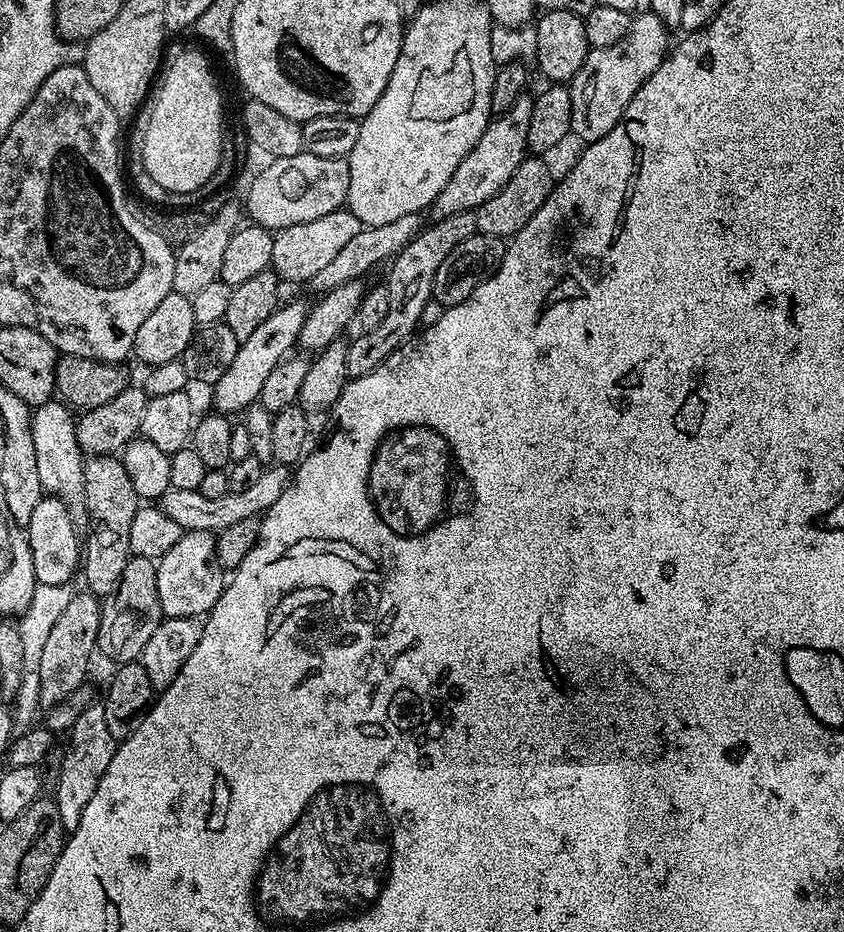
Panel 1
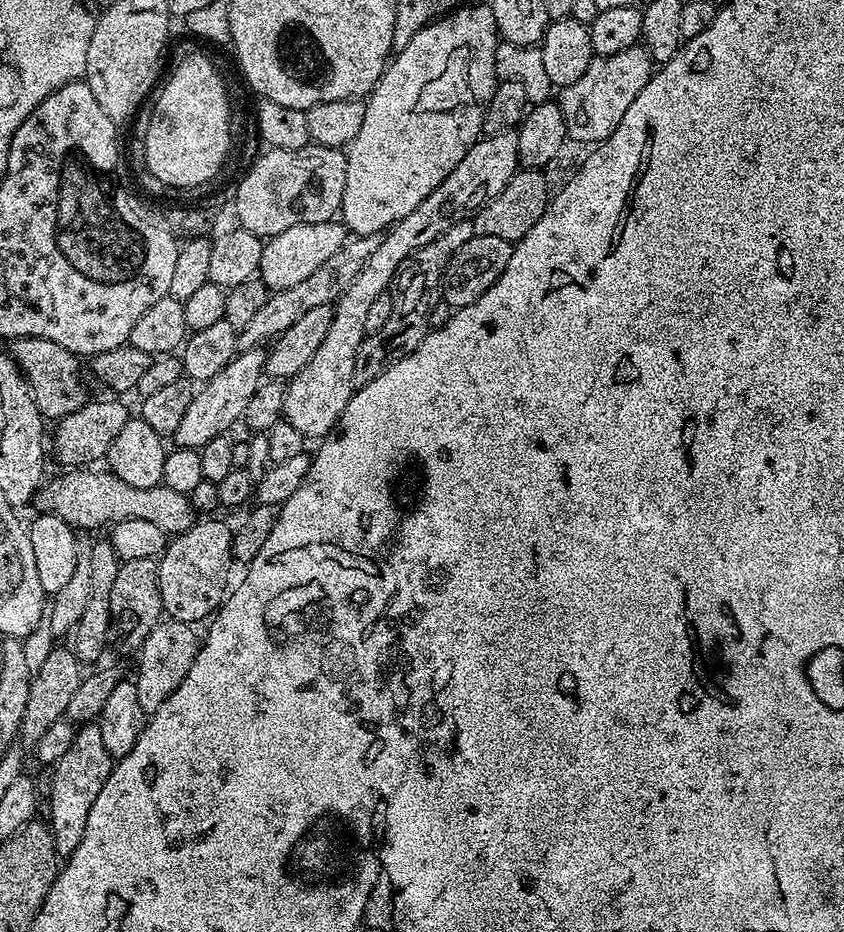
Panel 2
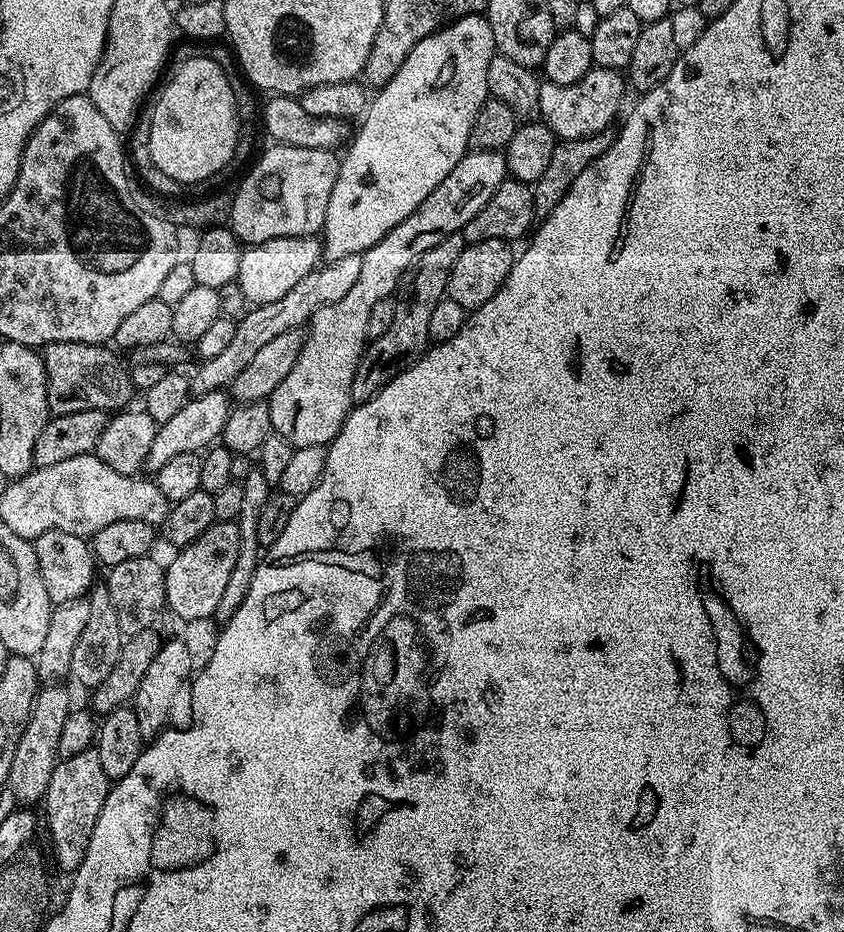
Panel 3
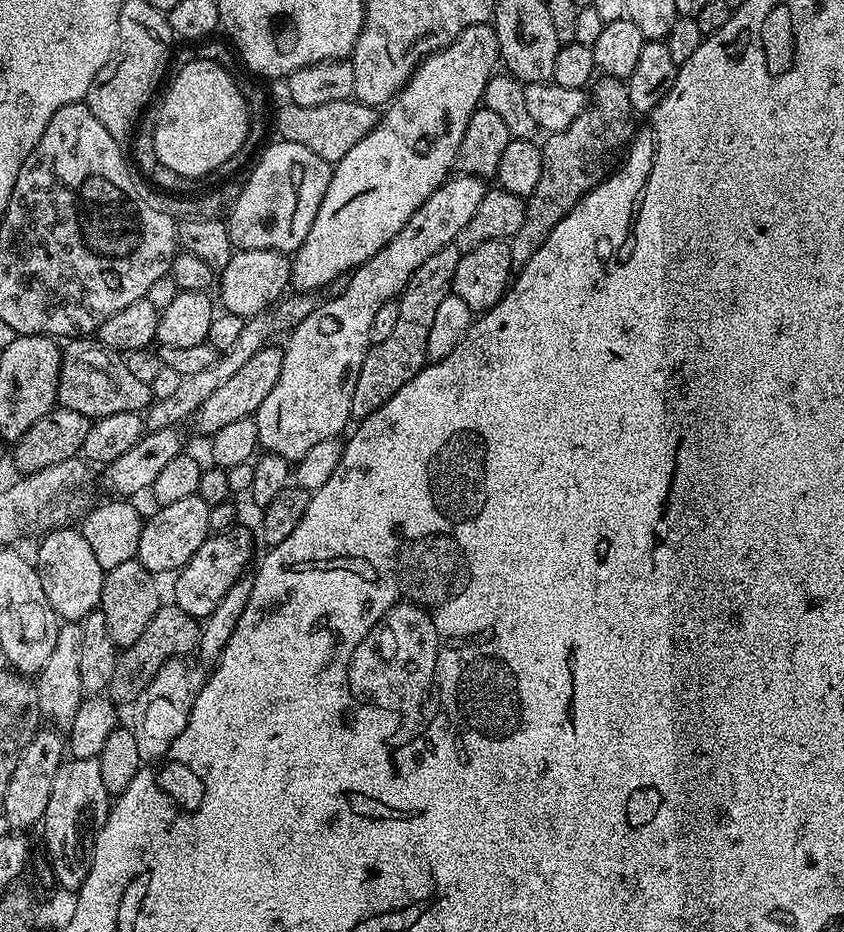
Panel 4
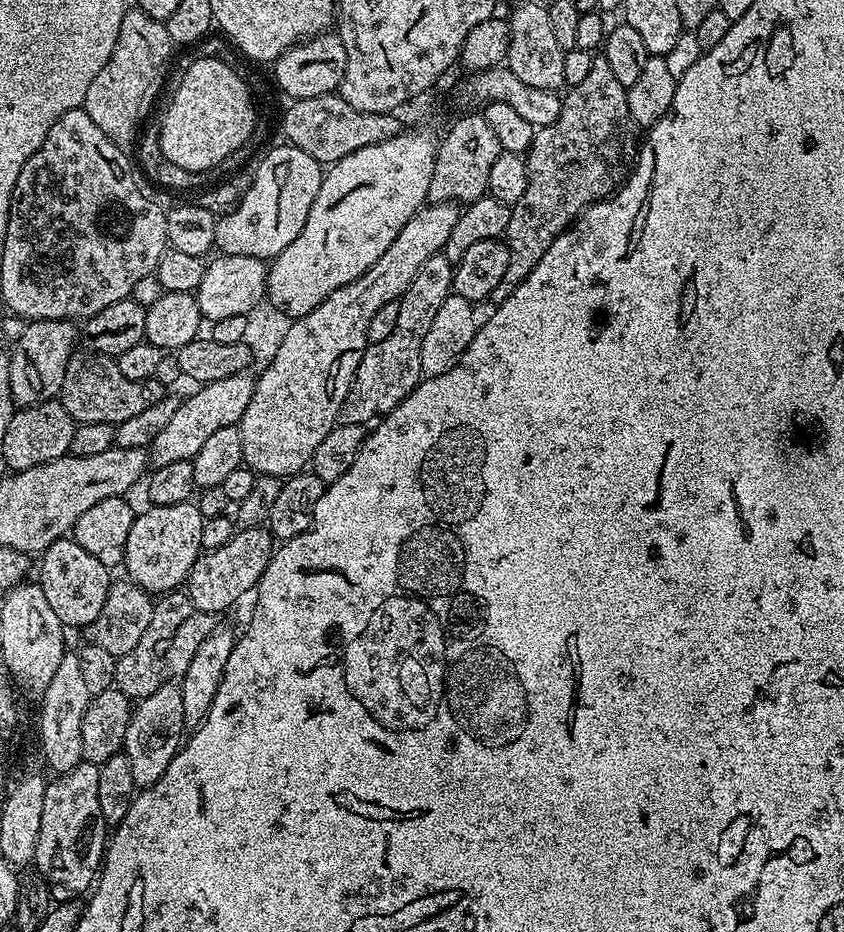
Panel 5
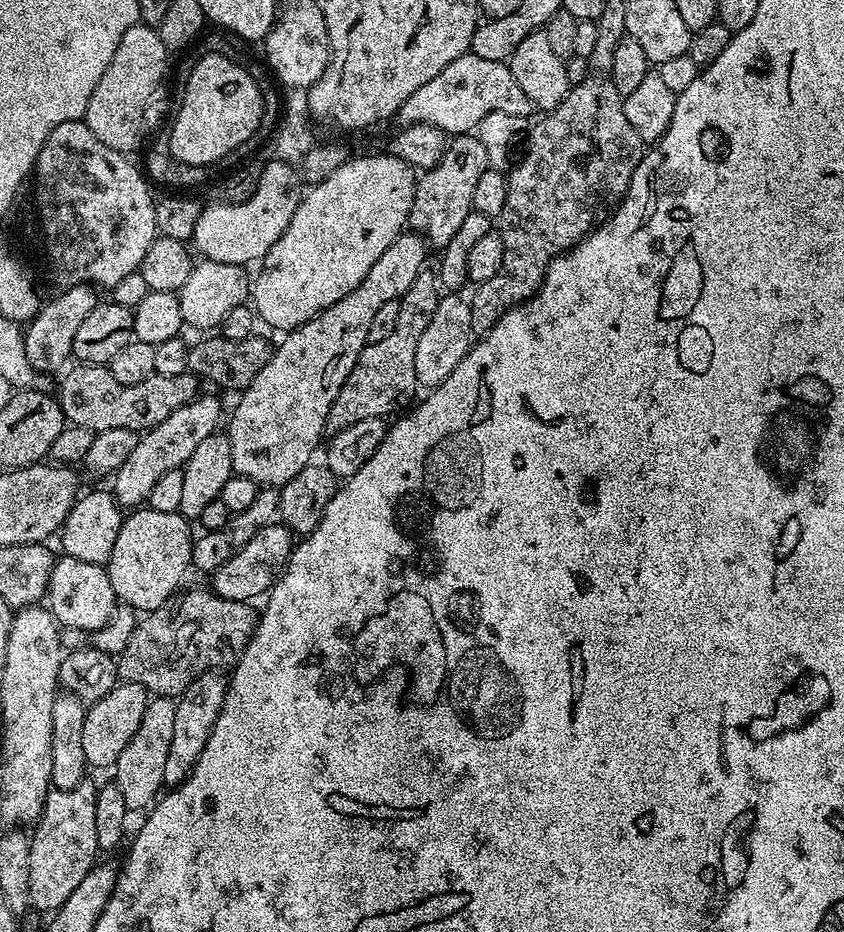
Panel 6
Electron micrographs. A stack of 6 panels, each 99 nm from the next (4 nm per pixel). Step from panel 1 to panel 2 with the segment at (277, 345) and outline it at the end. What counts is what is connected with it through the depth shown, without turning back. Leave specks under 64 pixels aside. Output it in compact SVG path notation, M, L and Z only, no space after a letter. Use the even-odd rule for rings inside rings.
M263 347L249 348L241 351L222 370L222 374L214 374L203 385L204 388L195 393L190 402L189 408L186 409L186 415L182 418L181 425L174 433L174 440L181 448L201 448L210 442L210 438L218 438L225 435L237 423L243 421L246 406L256 397L256 391L262 386L266 373L264 362L266 352ZM261 379L261 380L260 380Z

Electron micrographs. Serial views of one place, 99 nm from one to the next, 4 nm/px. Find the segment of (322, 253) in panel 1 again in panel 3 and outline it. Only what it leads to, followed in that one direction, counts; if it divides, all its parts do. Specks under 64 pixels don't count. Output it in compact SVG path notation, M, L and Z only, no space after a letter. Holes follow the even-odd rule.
M291 236L290 238L274 238L270 242L262 242L245 247L240 254L240 266L236 275L235 283L238 285L240 293L243 294L245 301L249 305L259 306L278 302L282 294L290 294L306 274L315 272L322 260L322 244L319 239L309 238L307 236Z

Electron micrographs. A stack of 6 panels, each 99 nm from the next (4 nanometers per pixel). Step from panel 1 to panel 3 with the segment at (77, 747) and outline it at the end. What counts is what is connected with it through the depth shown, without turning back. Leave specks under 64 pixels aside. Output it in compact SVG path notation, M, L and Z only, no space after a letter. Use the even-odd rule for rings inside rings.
M95 747L87 748L82 754L74 754L74 758L60 760L56 765L54 778L50 778L50 786L42 801L42 809L48 819L56 864L67 874L75 873L82 866L82 858L86 858L90 834L94 834L94 822L98 822L98 814L102 814L109 787L108 775L106 770L102 770L102 761L98 759Z

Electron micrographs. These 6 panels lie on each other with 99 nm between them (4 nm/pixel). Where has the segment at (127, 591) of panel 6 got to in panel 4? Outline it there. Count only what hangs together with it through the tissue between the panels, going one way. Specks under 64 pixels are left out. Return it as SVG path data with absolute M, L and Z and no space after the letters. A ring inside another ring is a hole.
M200 496L182 498L171 506L159 506L156 513L145 519L142 538L138 538L138 550L136 559L140 565L153 574L160 572L175 573L186 566L190 558L194 558L194 550L202 546L209 536L210 508L206 502L202 502Z

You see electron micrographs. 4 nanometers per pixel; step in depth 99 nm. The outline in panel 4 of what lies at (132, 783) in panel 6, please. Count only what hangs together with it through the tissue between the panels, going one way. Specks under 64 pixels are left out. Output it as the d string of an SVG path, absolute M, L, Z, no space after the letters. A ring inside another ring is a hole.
M183 659L167 660L154 674L152 681L142 690L142 694L131 701L132 721L130 727L134 739L138 745L138 754L141 761L160 762L167 757L170 746L186 730L188 719L192 713L192 701L194 699L194 684L192 688L192 676L184 665Z

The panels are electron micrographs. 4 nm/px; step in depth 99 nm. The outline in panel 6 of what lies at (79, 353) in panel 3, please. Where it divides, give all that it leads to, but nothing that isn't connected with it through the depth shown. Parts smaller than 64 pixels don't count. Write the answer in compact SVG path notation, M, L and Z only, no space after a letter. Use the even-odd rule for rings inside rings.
M77 363L75 367L69 367L60 380L60 409L69 425L77 424L94 434L102 430L123 428L143 434L158 426L158 422L166 422L166 418L170 418L174 410L186 406L198 395L198 380L190 371L184 372L178 378L155 375L146 378L146 382L122 386L122 382L118 382L118 378L114 378L114 374L105 365Z

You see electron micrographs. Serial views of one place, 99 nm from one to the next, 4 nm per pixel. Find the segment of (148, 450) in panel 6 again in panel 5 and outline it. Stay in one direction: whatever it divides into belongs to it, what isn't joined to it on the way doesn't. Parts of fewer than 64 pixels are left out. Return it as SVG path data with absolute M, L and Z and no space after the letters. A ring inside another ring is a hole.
M251 371L234 374L232 377L222 378L201 384L193 396L183 397L178 410L174 410L170 422L163 428L162 434L154 438L150 445L150 460L155 467L161 468L169 462L192 461L202 450L202 446L214 435L214 430L222 426L237 426L242 414L246 414L246 406L250 406L250 398L254 394L256 376Z

